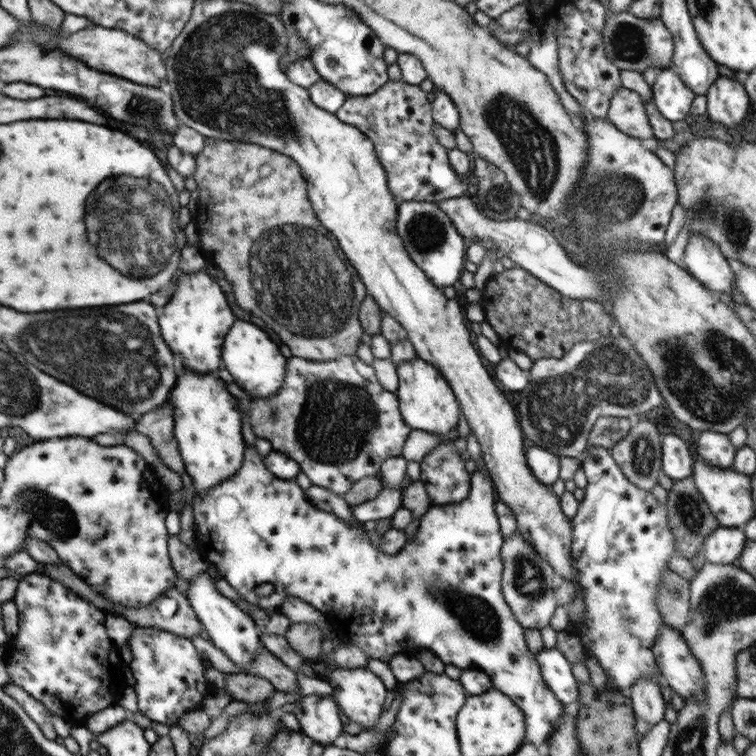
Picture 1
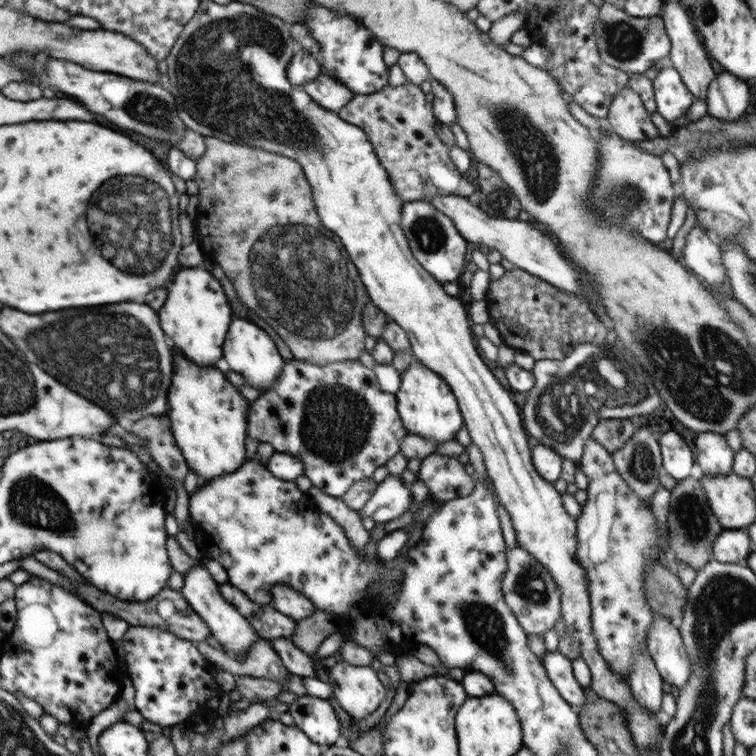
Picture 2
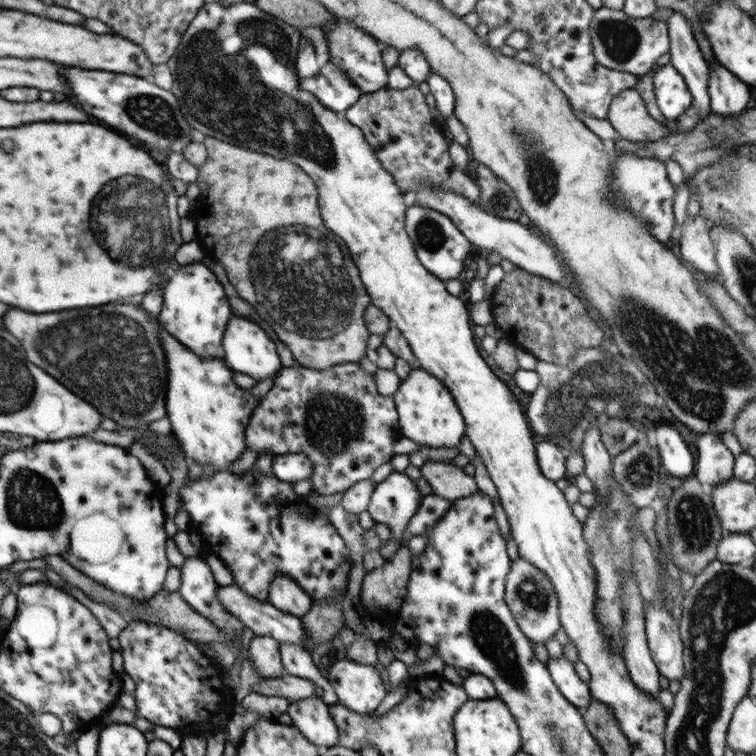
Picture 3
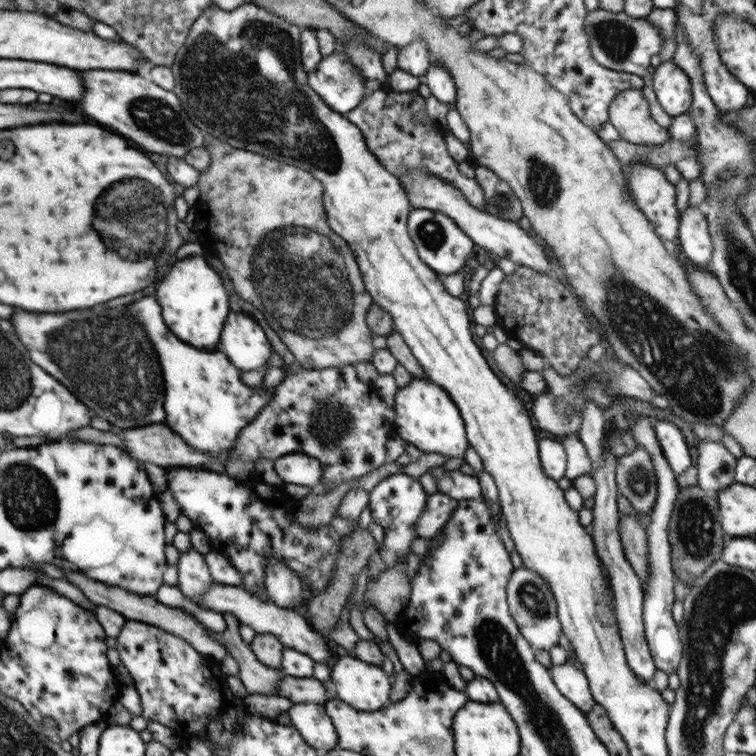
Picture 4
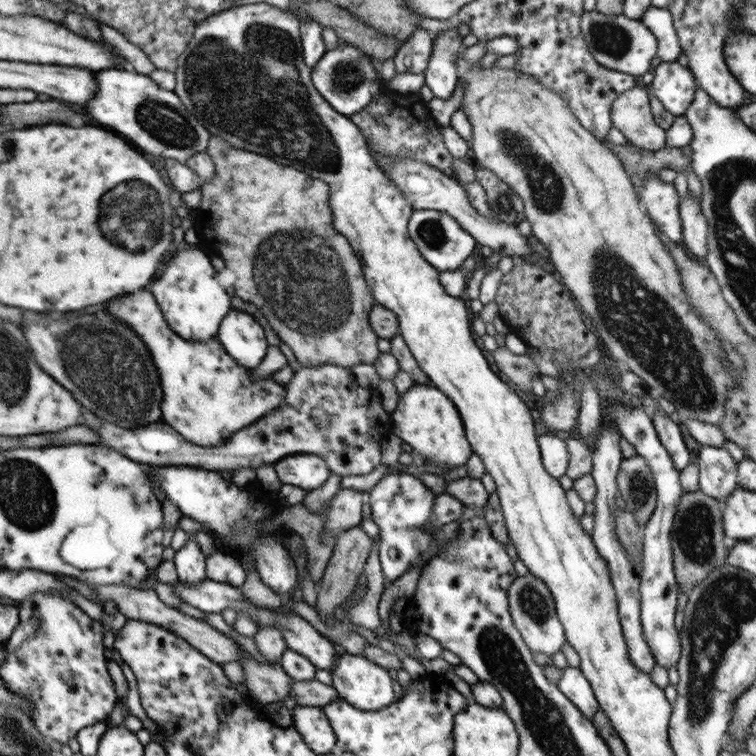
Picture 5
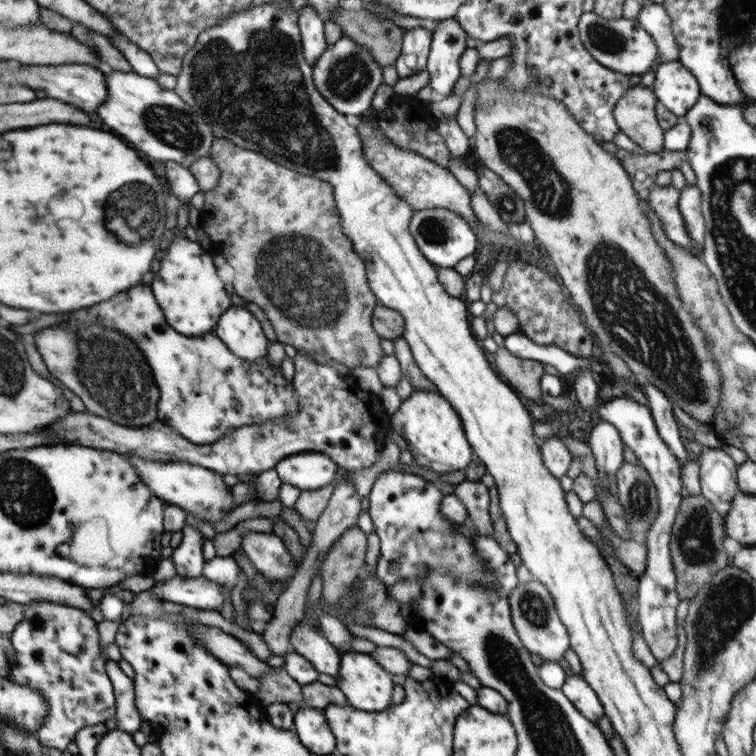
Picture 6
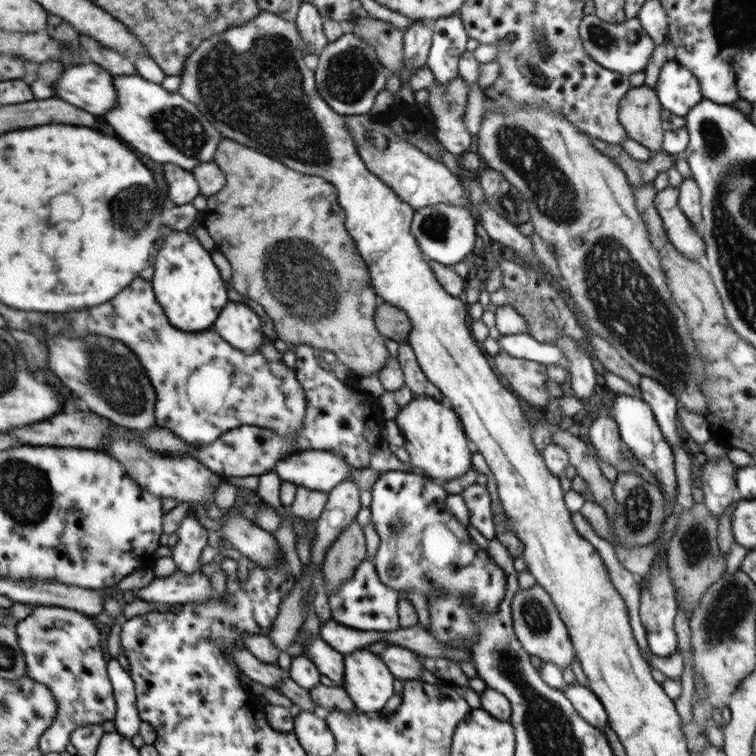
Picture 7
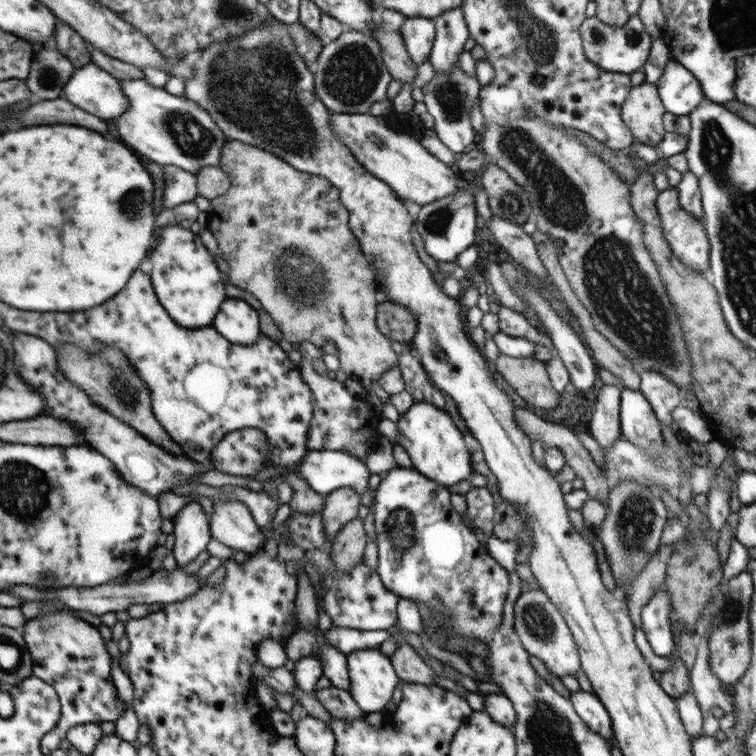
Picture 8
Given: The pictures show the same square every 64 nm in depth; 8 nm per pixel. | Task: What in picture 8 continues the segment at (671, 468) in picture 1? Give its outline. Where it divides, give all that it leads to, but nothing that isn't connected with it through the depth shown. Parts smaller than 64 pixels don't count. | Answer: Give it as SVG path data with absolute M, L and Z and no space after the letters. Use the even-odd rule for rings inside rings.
M640 371L641 384L638 391L646 396L657 420L664 426L676 430L672 412L682 404L682 396L674 382L653 371Z

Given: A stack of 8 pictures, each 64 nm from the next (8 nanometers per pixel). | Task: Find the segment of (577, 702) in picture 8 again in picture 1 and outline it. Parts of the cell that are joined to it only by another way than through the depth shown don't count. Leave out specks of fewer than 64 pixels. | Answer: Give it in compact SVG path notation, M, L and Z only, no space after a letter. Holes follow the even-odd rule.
M544 647L535 656L542 678L554 696L564 705L578 701L578 683L564 654L556 647Z

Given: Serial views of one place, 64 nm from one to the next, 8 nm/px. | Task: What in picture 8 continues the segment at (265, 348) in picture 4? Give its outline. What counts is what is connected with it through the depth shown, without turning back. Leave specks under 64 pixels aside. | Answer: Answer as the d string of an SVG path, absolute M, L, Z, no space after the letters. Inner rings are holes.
M244 299L224 300L212 325L231 344L250 348L260 340L258 314L256 310L248 308Z

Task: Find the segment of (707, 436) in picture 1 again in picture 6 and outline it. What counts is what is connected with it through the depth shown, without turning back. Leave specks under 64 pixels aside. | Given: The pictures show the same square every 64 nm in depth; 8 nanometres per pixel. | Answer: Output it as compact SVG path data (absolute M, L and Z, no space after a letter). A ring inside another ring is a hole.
M705 447L702 453L699 467L699 482L701 495L706 497L710 503L715 504L720 500L732 502L739 492L737 482L737 464L722 448Z

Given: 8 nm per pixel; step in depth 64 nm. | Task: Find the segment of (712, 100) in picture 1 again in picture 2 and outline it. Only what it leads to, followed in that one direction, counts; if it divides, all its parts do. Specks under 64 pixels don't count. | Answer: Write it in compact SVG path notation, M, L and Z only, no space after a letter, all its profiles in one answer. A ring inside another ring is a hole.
M724 70L710 82L706 102L711 117L734 122L746 114L750 88L743 79Z

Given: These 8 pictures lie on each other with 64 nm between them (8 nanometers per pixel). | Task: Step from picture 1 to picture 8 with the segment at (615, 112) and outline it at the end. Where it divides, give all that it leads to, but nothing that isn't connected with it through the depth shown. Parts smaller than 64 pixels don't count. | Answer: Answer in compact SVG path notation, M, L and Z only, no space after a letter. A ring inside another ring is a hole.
M644 82L630 89L622 103L621 117L635 142L657 147L667 134L664 113L656 84Z

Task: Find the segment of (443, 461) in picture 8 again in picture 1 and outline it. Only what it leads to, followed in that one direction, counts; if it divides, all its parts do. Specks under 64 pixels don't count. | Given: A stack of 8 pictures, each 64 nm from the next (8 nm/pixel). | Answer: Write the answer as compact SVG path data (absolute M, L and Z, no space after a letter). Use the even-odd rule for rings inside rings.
M416 355L415 358L398 364L396 373L399 386L395 393L399 401L399 410L403 420L412 427L412 430L422 430L443 436L458 426L461 406L448 382L432 364Z

